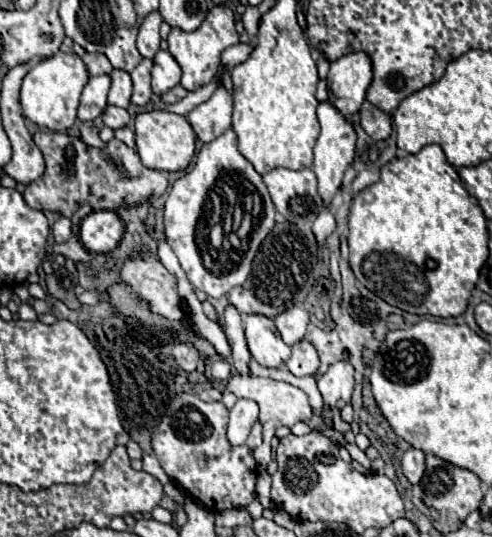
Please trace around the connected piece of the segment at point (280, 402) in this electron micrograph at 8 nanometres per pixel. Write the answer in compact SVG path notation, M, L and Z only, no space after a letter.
M233 375L233 377L229 377L223 391L233 393L239 399L251 399L259 405L259 423L263 425L263 446L254 449L253 455L255 455L255 461L261 467L265 467L271 461L271 440L275 435L275 429L281 427L281 425L291 427L297 421L307 421L313 415L313 409L309 405L307 395L299 387L293 387L291 383L285 383L285 381L275 381L275 379L265 379L265 377L251 377L251 375Z

